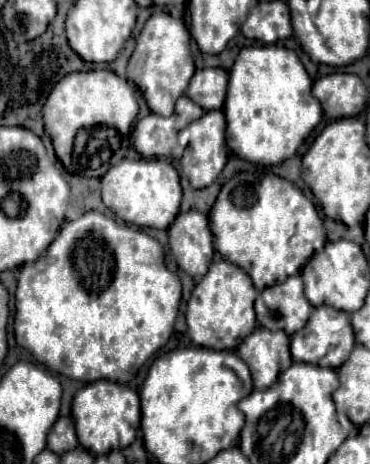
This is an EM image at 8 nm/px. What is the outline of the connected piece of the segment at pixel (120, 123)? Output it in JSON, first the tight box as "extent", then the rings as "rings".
{"extent":[43,71,139,169],"rings":[[[79,71],[65,75],[53,87],[53,91],[49,93],[43,105],[43,121],[45,121],[45,131],[53,141],[57,157],[67,169],[71,169],[71,151],[79,129],[105,125],[115,129],[119,137],[129,137],[137,111],[139,105],[135,99],[135,89],[125,79],[121,79],[113,71]]]}

